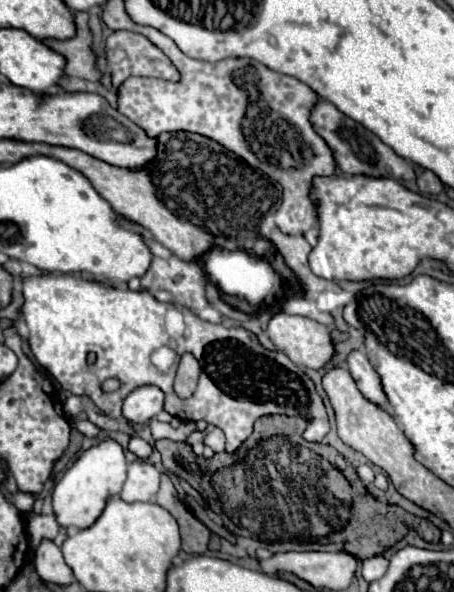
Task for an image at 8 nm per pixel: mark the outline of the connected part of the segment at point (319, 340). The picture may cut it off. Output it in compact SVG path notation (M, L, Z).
M276 312L268 322L266 334L274 342L276 350L284 352L296 366L322 368L334 356L330 328L316 322L316 320L310 320L306 316L290 316L290 314L284 314L284 312Z

